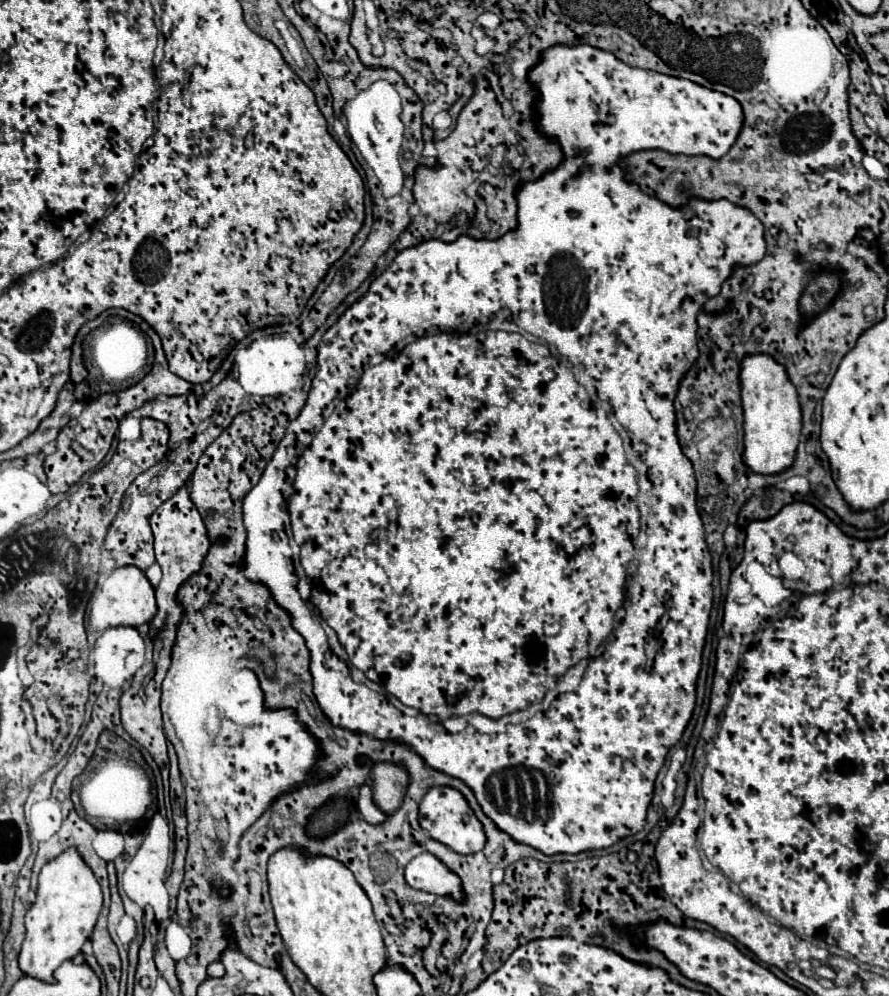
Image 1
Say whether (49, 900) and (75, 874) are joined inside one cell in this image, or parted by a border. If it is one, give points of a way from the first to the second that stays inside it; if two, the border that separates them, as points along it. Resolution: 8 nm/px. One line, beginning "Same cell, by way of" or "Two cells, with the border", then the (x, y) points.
Same cell, by way of (65, 889)

